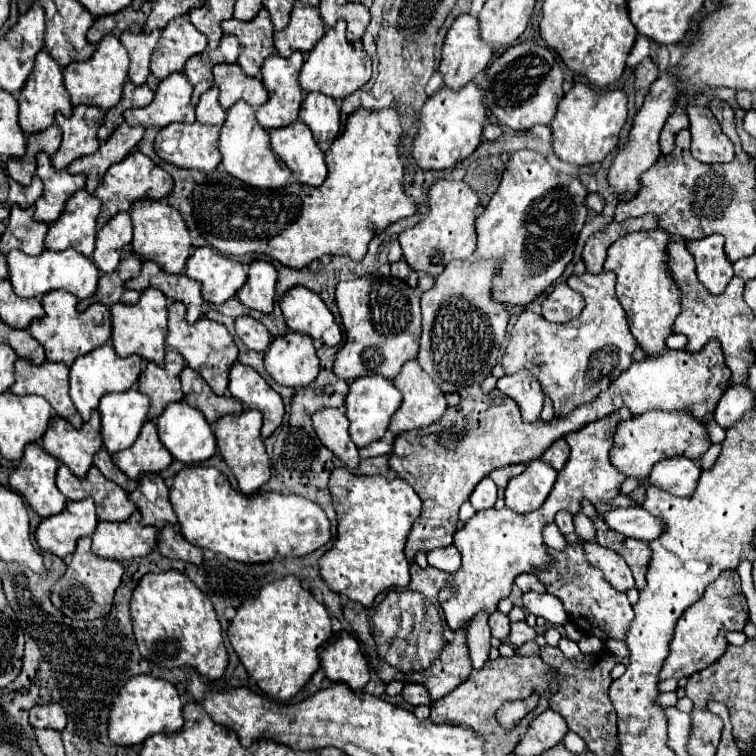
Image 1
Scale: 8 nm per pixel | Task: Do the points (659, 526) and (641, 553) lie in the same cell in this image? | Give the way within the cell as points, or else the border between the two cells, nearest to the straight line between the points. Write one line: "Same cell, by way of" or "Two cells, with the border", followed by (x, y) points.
Two cells, with the border (601, 515), (604, 517), (607, 525), (612, 527), (617, 533), (622, 533), (625, 537), (648, 542)

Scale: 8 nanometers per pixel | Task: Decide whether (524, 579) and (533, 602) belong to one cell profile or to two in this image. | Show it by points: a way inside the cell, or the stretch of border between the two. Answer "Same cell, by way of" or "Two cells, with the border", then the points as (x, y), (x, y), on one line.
Two cells, with the border (523, 593), (528, 593), (529, 591), (536, 591), (537, 593), (546, 592)

